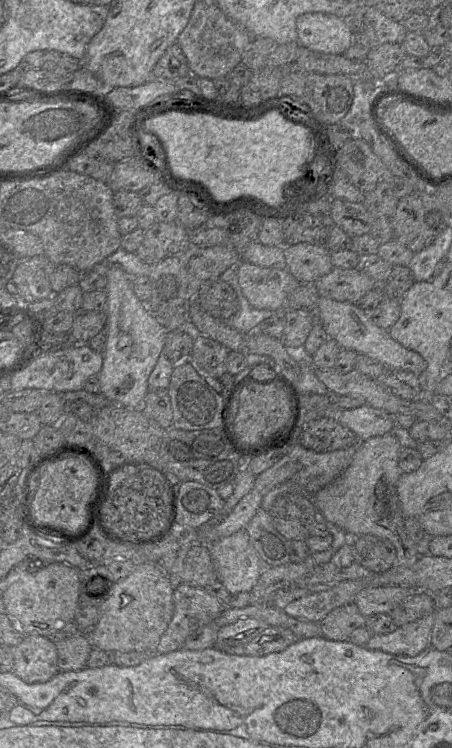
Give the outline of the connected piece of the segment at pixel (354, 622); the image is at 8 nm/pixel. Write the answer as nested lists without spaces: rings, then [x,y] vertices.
[[[352,602],[331,611],[321,622],[321,637],[332,641],[347,641],[351,633],[364,627],[366,618]]]

